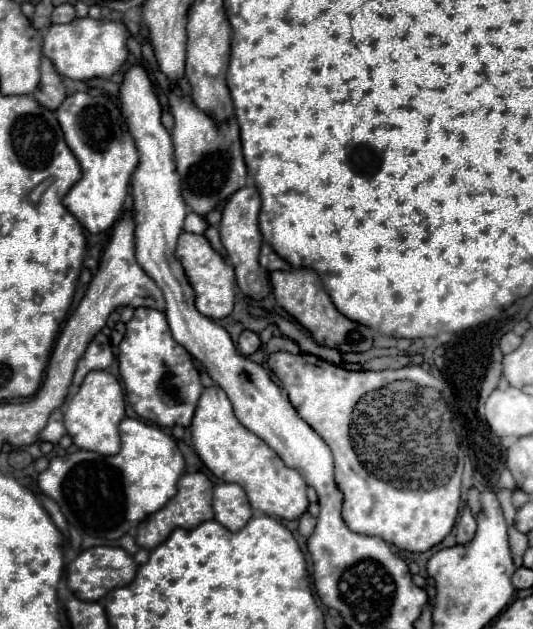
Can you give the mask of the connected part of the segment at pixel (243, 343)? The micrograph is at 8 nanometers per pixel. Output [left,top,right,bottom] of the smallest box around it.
[237,330,261,356]

